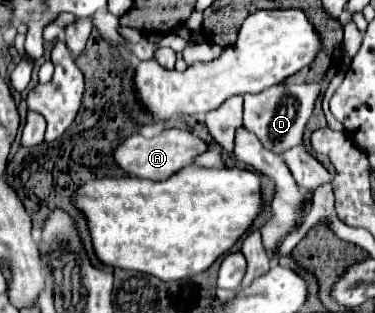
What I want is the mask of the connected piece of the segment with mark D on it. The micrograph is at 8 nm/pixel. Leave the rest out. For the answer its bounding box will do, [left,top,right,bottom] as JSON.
[243,83,319,155]

